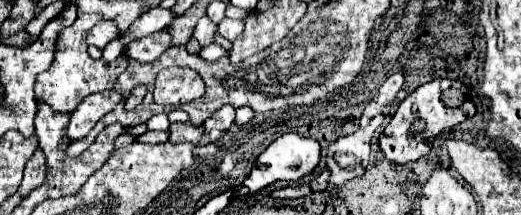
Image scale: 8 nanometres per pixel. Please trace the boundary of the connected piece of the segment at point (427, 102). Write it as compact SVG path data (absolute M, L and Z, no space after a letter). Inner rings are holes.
M435 79L431 83L417 87L411 95L405 97L405 101L399 105L397 113L393 115L391 123L385 127L385 131L379 137L381 151L385 153L385 157L389 161L393 161L393 163L417 161L419 157L423 157L431 151L431 143L441 131L445 131L445 129L467 119L467 115L461 109L451 109L451 107L443 105L441 93L449 87L463 87L463 83L449 81L449 79Z

